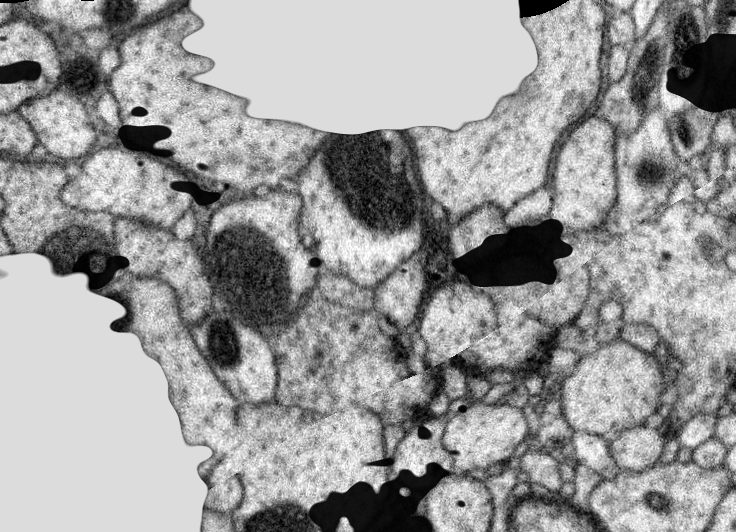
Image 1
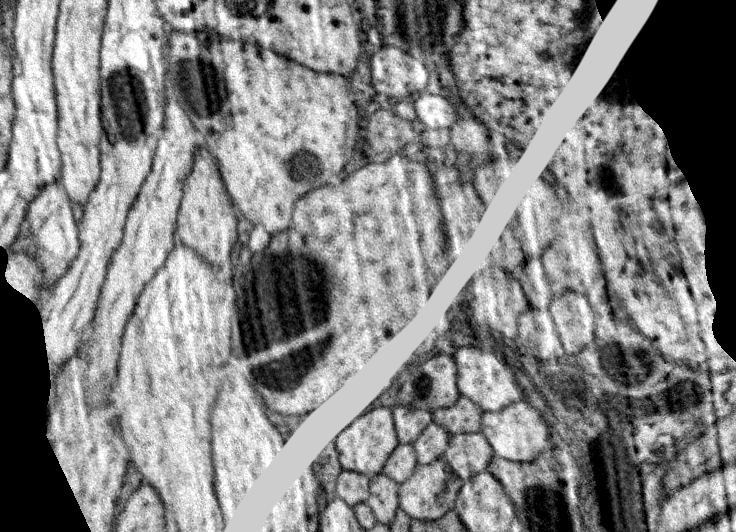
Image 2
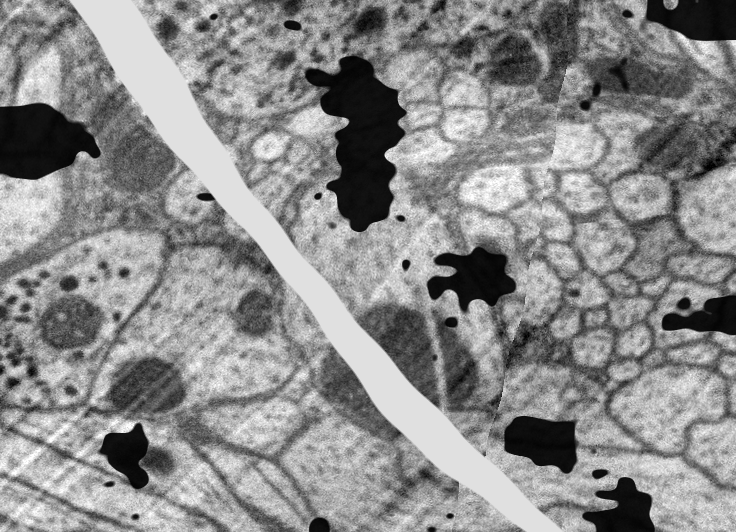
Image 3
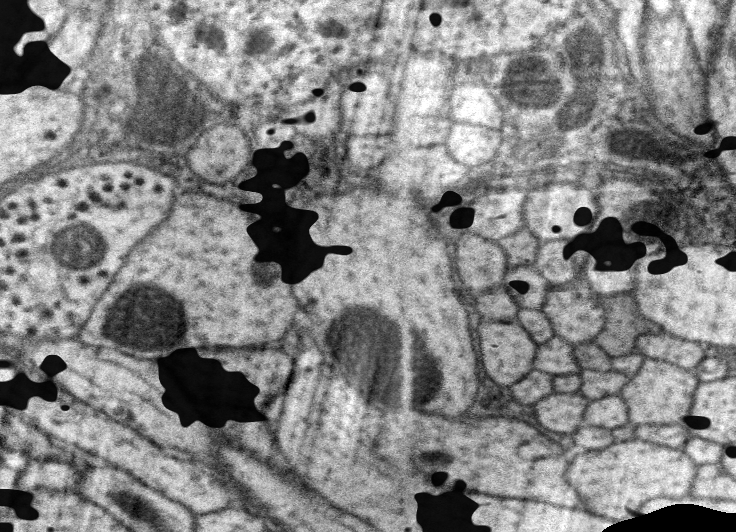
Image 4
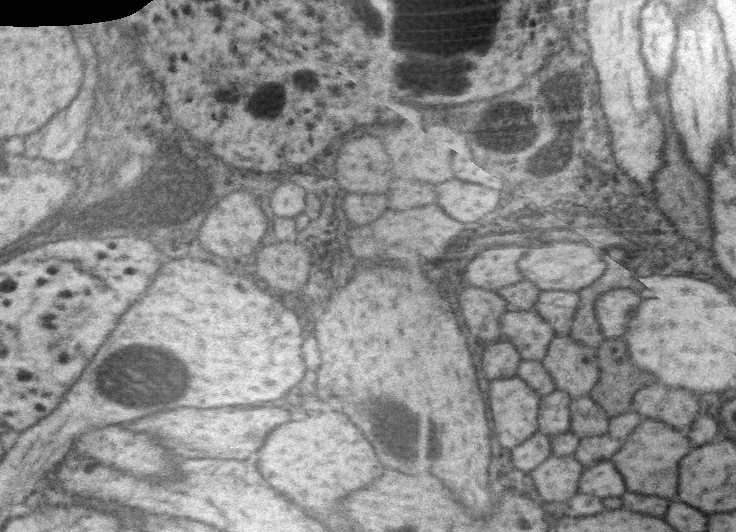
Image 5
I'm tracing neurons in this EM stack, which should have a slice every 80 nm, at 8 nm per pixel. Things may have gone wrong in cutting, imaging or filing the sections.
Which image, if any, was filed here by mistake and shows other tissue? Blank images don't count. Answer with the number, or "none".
1

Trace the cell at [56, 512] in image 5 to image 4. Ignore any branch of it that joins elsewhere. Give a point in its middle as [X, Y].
[62, 476]

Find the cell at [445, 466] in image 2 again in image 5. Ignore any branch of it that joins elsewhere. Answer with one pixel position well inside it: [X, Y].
[578, 370]

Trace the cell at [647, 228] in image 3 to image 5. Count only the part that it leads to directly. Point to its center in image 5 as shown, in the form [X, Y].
[620, 384]

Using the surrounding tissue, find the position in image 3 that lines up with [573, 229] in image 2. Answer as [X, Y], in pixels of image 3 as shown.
[402, 65]

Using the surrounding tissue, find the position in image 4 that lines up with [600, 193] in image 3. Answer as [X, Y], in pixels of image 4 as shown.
[580, 263]

